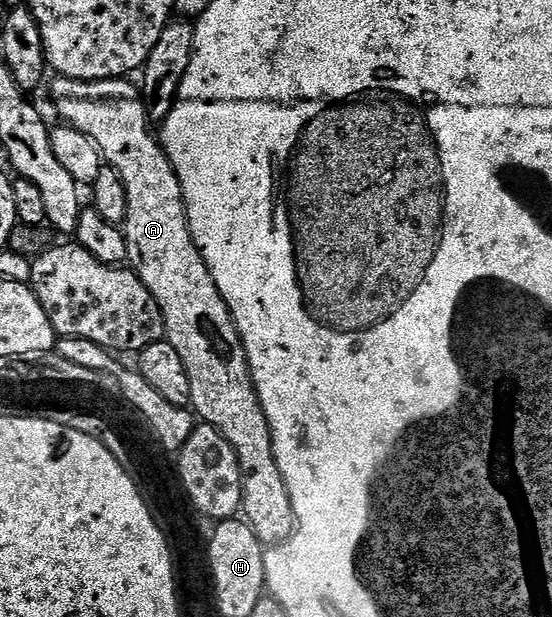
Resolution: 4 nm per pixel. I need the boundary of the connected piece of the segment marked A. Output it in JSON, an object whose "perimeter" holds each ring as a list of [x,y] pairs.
{"perimeter":[[[57,78],[54,81],[53,96],[57,99],[58,114],[65,119],[62,121],[94,140],[104,163],[121,175],[121,181],[127,190],[127,218],[123,231],[129,251],[128,263],[156,298],[165,319],[167,342],[175,346],[175,350],[179,350],[179,358],[183,358],[187,366],[187,374],[191,378],[192,411],[204,423],[221,432],[223,438],[227,438],[227,442],[231,442],[231,446],[237,451],[237,461],[241,467],[241,508],[244,519],[255,530],[262,545],[282,544],[293,535],[297,519],[285,479],[273,457],[273,435],[253,385],[249,359],[245,357],[245,344],[237,333],[237,321],[229,313],[227,302],[217,289],[213,275],[209,273],[209,266],[201,257],[200,248],[193,241],[193,233],[189,231],[189,218],[185,215],[181,179],[155,132],[153,136],[149,129],[151,121],[142,93],[138,85],[136,88],[135,85],[128,84],[130,81],[125,78],[91,81]]]}

